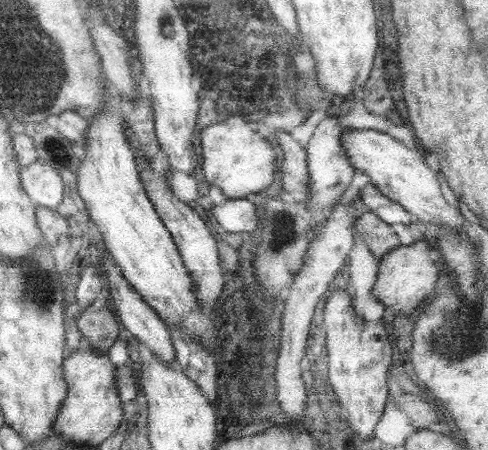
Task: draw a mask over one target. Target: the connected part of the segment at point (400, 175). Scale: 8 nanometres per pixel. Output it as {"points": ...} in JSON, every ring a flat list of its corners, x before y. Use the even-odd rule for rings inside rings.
{"points":[[345,129,341,138,343,150,351,158,351,166,367,175,371,182,363,185,358,193,369,212,389,226,401,223,415,227,418,223,431,223,439,229,449,228,466,234,463,218,441,192,440,172,434,173,429,168,426,154,421,150,407,148,389,134,372,129]]}

